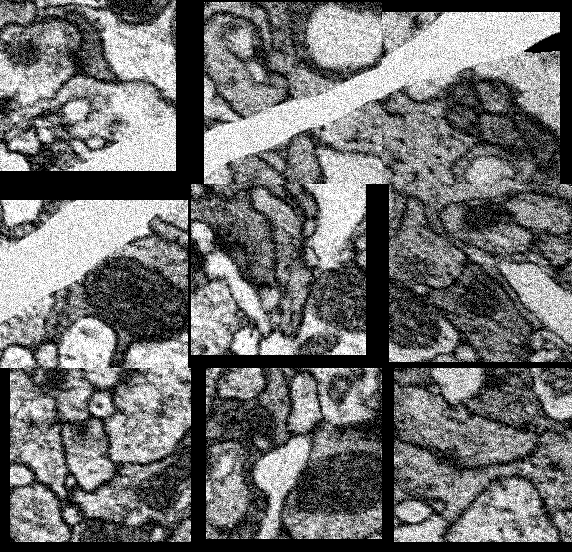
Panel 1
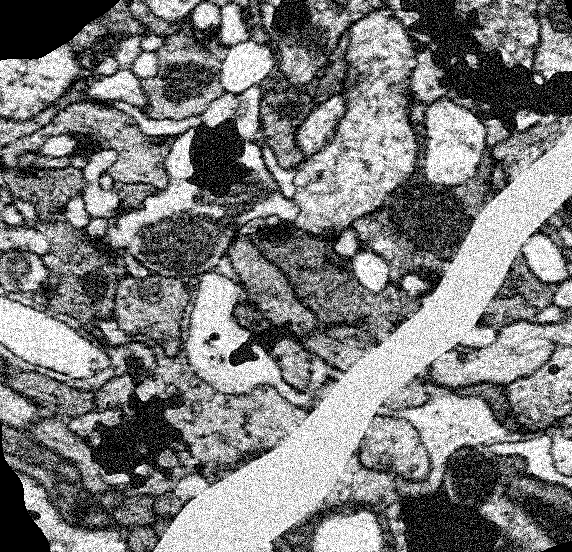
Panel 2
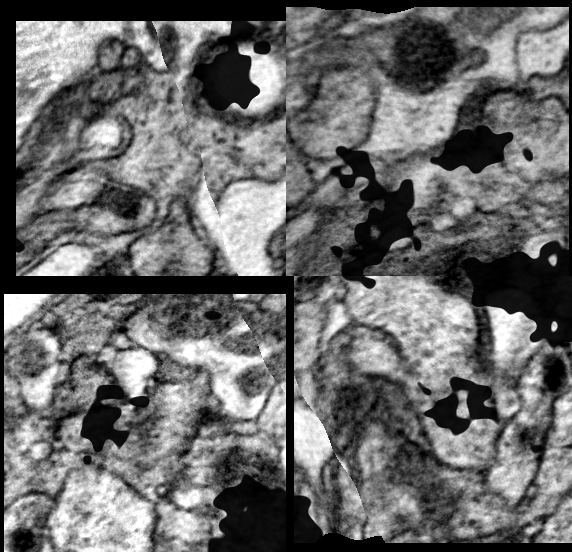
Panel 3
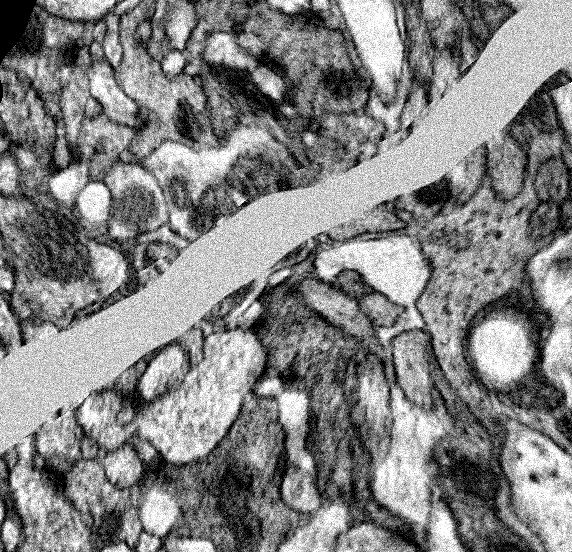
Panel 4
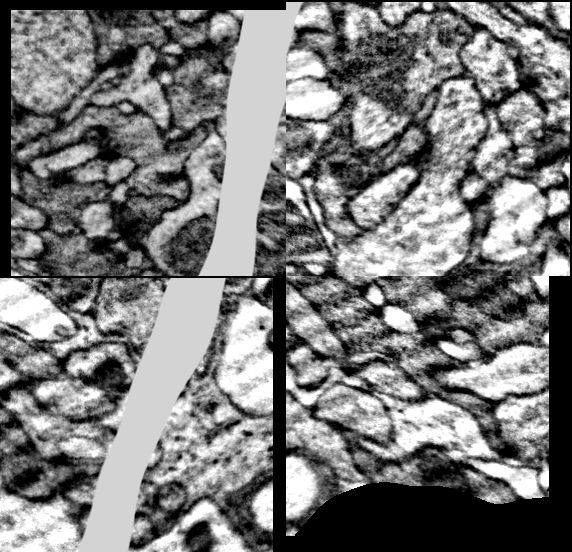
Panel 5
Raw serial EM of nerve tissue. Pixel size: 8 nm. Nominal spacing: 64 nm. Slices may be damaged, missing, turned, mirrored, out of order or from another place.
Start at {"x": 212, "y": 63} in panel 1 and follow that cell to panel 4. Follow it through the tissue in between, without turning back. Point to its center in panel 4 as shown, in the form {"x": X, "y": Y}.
{"x": 410, "y": 357}

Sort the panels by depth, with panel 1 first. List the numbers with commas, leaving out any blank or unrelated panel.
1, 3, 2, 5, 4

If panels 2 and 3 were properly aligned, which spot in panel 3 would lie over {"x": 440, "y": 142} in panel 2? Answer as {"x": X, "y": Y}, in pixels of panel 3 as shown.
{"x": 504, "y": 323}

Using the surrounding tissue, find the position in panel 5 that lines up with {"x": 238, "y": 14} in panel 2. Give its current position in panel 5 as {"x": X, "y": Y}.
{"x": 318, "y": 42}

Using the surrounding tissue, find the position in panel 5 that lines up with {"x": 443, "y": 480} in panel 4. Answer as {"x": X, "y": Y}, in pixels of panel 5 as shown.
{"x": 445, "y": 454}

